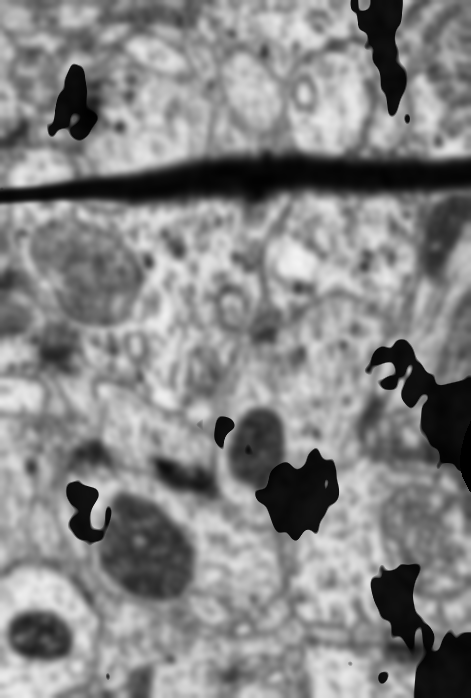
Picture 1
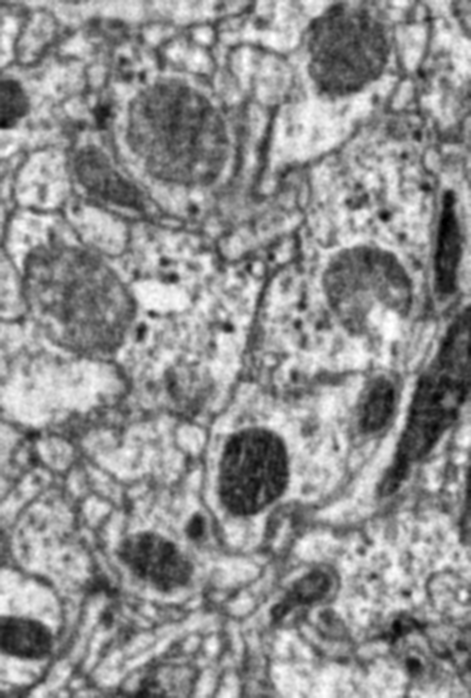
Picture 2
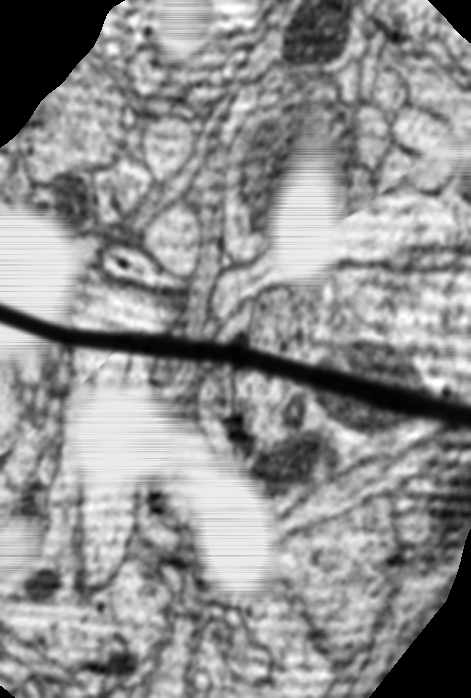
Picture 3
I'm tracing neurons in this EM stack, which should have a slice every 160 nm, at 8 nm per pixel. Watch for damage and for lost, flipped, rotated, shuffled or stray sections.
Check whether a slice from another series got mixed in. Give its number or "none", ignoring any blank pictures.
none

